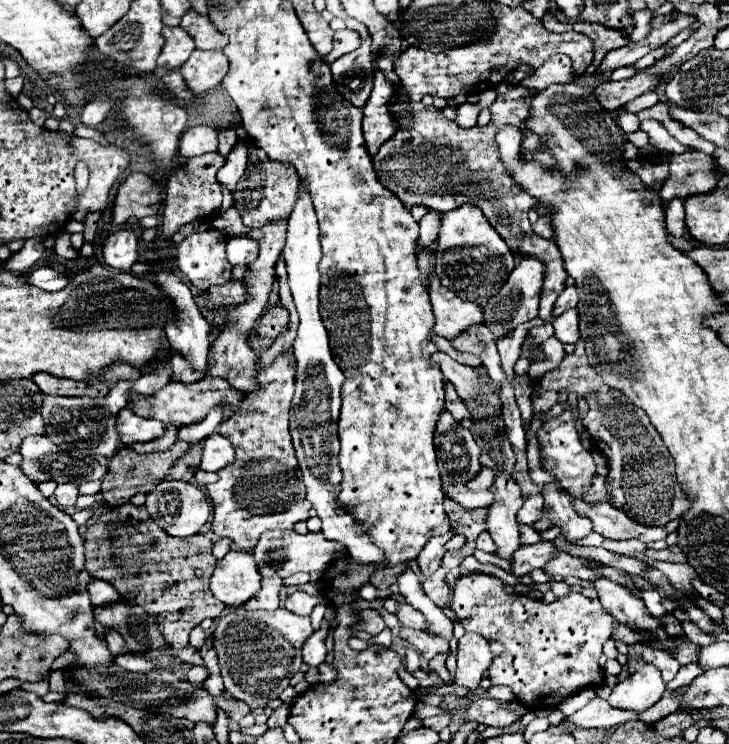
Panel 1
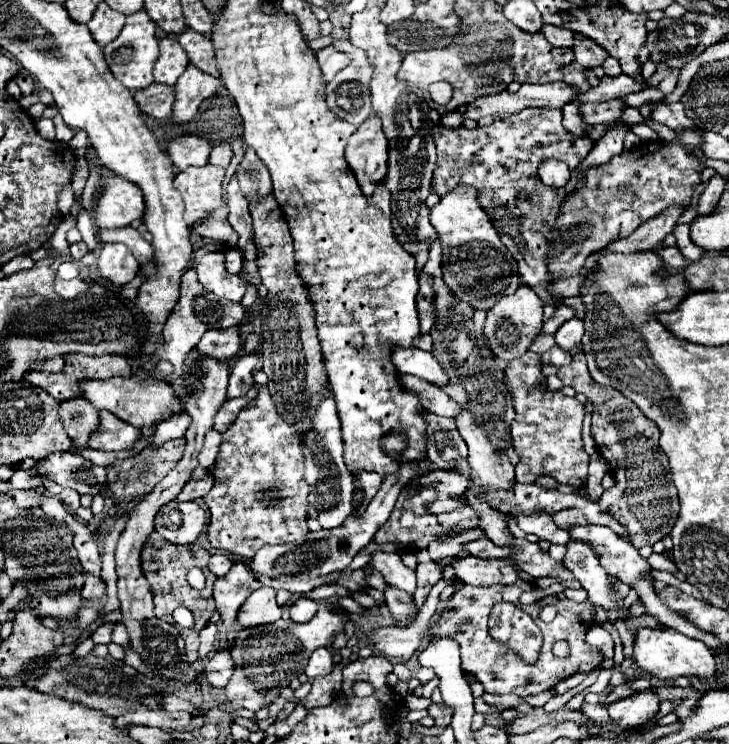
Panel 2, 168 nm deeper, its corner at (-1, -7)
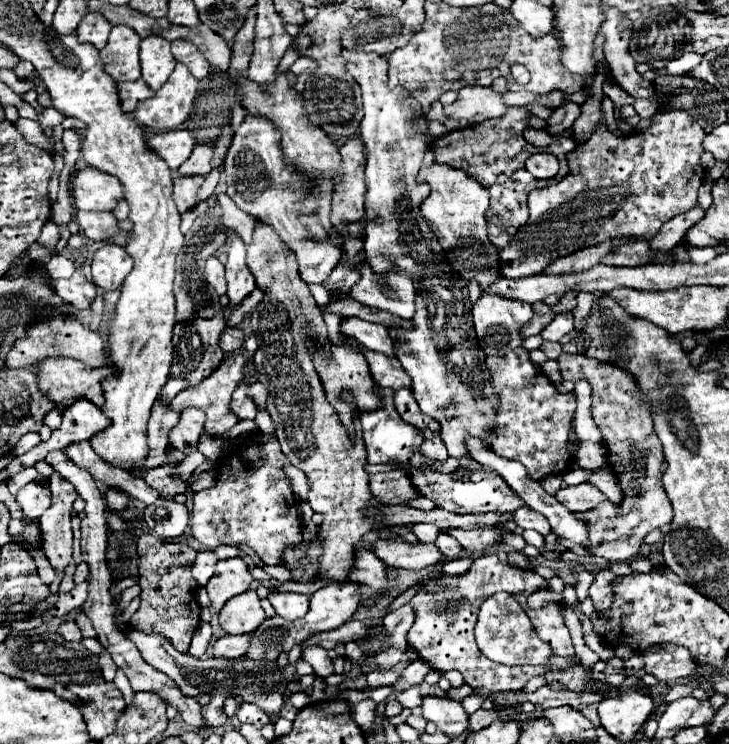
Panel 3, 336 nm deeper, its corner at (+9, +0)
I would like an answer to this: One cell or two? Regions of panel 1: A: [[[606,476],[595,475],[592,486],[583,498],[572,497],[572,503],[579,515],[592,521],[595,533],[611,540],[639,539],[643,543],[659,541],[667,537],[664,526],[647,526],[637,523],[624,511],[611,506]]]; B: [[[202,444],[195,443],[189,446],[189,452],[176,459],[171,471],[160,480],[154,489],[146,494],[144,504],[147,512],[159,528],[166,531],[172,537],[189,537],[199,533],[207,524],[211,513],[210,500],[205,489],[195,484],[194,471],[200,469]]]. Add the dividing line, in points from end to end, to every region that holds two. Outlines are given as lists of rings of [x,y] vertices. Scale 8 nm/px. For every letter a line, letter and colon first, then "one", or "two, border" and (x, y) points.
A: two, border (582, 498), (587, 503), (605, 501), (609, 503)
B: two, border (164, 480), (179, 478), (184, 481), (194, 482)

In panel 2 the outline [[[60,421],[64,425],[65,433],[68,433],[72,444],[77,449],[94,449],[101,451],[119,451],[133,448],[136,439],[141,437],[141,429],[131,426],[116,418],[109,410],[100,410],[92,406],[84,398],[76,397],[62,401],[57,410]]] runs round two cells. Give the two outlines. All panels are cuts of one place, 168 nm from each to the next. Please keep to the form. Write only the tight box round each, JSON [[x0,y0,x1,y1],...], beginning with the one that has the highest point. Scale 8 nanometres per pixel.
[[57,397,99,449],[88,410,141,451]]

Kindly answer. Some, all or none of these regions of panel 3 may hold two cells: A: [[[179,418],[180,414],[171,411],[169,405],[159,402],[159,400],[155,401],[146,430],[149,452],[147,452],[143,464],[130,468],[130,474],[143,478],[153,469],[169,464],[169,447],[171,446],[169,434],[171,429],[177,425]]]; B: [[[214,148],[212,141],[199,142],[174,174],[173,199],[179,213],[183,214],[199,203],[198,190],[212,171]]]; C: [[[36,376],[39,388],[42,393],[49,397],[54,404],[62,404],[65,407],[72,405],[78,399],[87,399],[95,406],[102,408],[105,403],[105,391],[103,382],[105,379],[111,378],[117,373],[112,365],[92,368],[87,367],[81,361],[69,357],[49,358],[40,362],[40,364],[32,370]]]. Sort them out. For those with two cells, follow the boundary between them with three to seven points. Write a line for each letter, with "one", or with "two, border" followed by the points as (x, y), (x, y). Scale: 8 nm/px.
A: one
B: two, border (175, 174), (191, 174), (207, 175)
C: one

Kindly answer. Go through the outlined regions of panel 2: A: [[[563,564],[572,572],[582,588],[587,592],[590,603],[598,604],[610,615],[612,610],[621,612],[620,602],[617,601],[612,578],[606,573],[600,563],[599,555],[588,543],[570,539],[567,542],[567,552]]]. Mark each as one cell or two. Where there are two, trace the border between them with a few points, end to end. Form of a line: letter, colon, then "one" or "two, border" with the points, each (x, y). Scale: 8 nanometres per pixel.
A: one

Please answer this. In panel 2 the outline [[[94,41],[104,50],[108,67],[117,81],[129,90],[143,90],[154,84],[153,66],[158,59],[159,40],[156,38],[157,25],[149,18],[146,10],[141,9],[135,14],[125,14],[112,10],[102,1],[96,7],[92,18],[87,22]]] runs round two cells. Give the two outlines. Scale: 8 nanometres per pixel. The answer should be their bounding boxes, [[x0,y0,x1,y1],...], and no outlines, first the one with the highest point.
[[87,1,126,47],[103,9,159,90]]

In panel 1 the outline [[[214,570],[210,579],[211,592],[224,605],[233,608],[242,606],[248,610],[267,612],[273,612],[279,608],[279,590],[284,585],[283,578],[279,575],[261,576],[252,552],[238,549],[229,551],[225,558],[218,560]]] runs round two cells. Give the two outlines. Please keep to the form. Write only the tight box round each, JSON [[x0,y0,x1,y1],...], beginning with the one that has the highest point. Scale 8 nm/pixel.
[[211,549,261,608],[242,575,283,611]]

